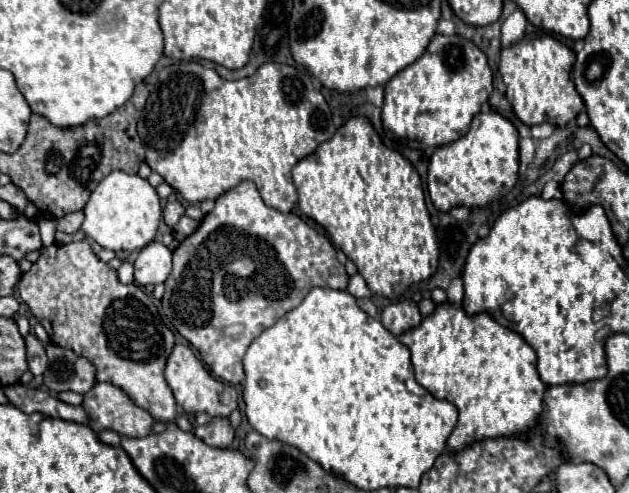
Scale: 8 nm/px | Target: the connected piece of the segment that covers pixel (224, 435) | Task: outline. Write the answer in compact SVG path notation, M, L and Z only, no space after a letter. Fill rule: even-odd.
M213 418L209 426L195 426L193 434L213 448L229 448L233 442L233 428L227 418Z

